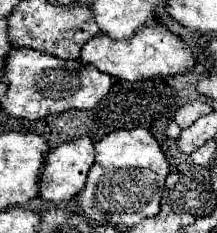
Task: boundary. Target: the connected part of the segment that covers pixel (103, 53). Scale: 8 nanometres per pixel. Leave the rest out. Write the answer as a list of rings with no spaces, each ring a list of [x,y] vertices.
[[[162,23],[144,25],[130,39],[112,39],[100,33],[82,47],[80,59],[82,63],[92,63],[102,73],[108,73],[126,81],[140,81],[140,79],[154,79],[154,77],[166,79],[170,75],[186,73],[196,65],[194,51],[184,43],[182,37],[168,31],[168,27]]]

